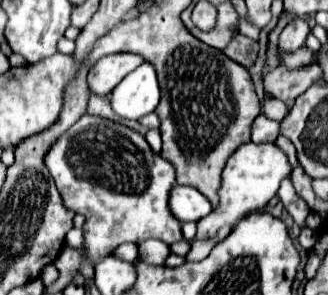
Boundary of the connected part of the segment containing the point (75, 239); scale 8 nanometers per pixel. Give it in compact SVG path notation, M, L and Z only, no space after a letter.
M73 227L66 235L65 245L72 249L82 251L84 234L82 228Z

